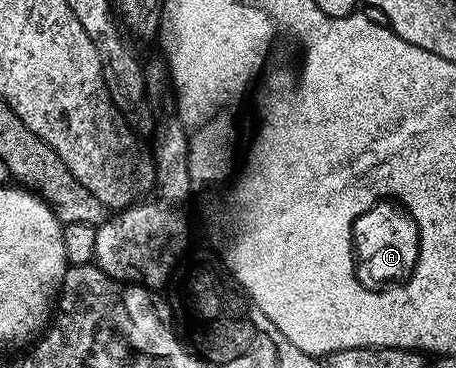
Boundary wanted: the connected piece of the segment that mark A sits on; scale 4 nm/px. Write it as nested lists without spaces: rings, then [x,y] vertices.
[[[378,194],[370,206],[358,210],[354,218],[350,218],[350,274],[354,282],[366,294],[394,294],[394,290],[406,290],[410,282],[414,282],[414,274],[418,274],[418,262],[422,262],[422,226],[418,226],[418,218],[414,218],[414,210],[398,198],[398,194]]]

